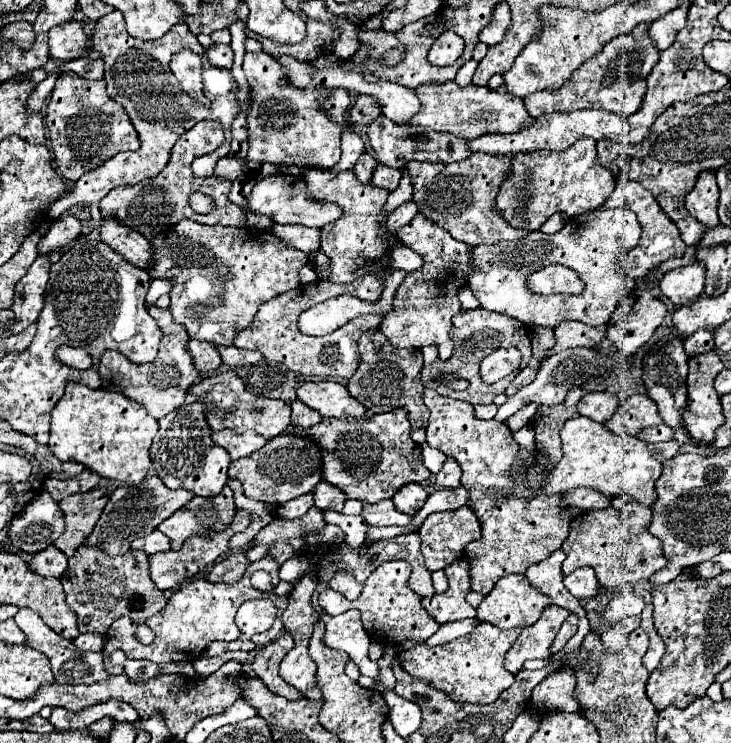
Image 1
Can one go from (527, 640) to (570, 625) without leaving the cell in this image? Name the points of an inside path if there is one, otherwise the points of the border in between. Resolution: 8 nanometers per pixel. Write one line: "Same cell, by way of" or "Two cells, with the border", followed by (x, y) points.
Two cells, with the border (551, 654), (552, 643), (562, 623), (570, 615), (570, 612)

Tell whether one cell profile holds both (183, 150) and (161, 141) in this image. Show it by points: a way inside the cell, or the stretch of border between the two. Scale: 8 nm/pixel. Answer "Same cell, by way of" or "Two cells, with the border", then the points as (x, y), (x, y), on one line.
Two cells, with the border (148, 179), (158, 175), (168, 164), (172, 147), (184, 133), (200, 121), (210, 121)

